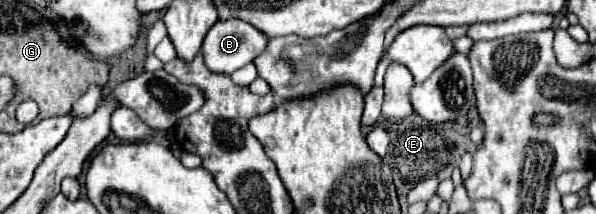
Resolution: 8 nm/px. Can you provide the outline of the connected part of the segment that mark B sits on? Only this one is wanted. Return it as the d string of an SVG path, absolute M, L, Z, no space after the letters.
M227 19L225 23L215 23L203 41L203 57L205 65L217 73L233 73L237 67L251 63L255 55L265 49L269 39L261 35L249 23L241 23L241 19Z

